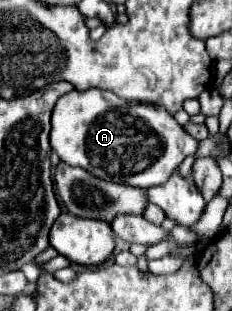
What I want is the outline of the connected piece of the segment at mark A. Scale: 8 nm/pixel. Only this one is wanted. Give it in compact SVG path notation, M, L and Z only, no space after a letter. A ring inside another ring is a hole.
M73 89L69 95L63 95L55 103L51 125L53 125L51 147L61 161L65 161L67 165L83 167L85 171L89 171L99 179L123 183L139 189L149 189L165 183L183 163L183 159L193 155L197 149L197 139L189 137L187 131L183 131L183 127L175 121L171 113L167 113L165 107L147 105L147 103L129 103L113 95L111 91L103 91L103 89L89 89L89 91Z

